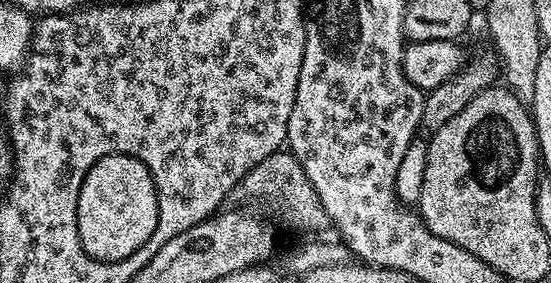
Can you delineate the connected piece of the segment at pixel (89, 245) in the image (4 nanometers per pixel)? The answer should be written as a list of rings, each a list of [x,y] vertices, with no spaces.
[[[113,153],[89,169],[77,196],[77,231],[85,253],[98,261],[119,261],[148,241],[159,222],[159,203],[151,173],[134,156]]]

